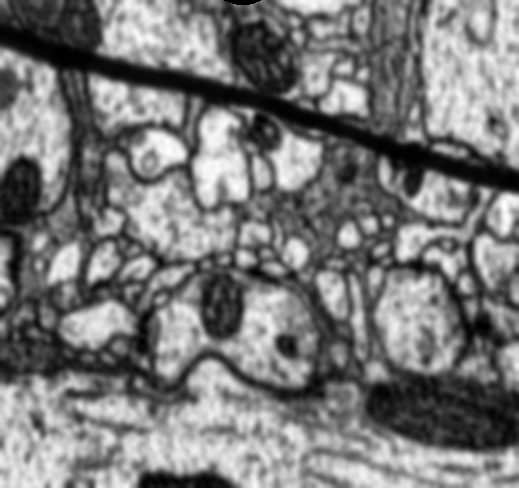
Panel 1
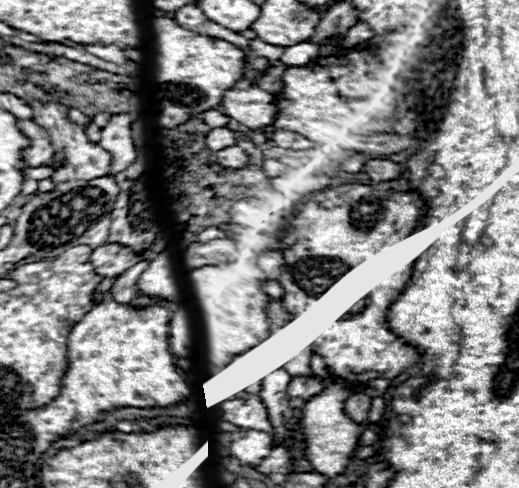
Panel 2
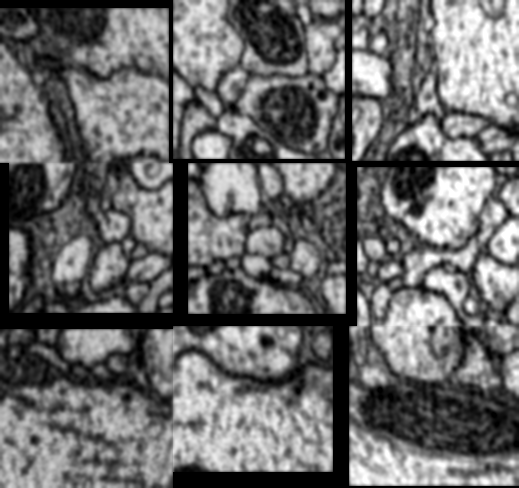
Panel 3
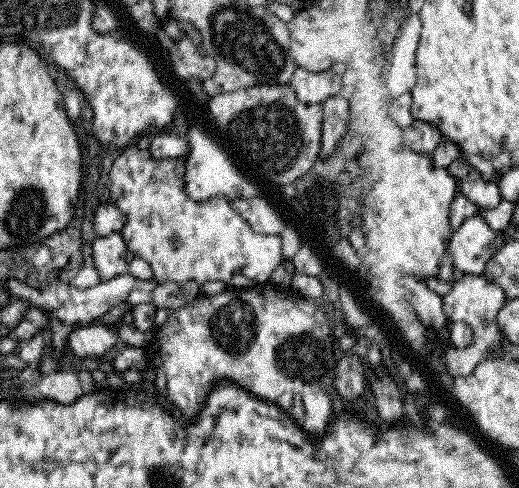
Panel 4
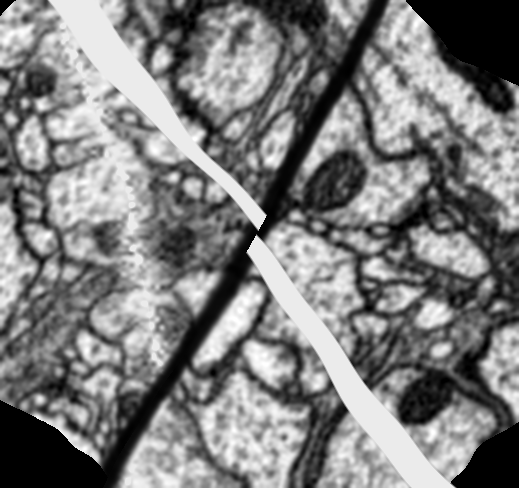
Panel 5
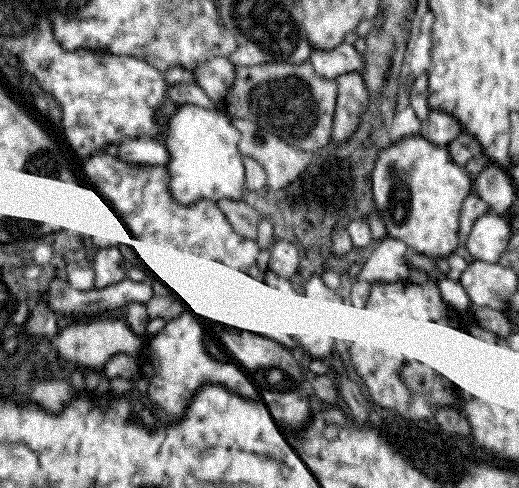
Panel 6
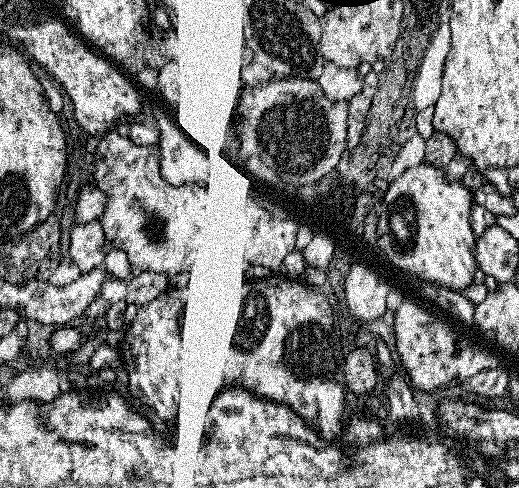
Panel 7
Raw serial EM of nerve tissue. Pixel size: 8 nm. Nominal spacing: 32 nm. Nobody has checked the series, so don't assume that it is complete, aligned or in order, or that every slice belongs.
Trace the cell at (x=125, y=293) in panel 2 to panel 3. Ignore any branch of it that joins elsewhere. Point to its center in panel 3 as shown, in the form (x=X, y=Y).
(x=197, y=118)

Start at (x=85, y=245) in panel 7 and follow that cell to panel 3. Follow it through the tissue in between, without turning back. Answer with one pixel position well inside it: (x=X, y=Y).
(x=109, y=269)

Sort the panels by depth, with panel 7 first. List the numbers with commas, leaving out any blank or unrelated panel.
7, 4, 6, 2, 5, 1, 3

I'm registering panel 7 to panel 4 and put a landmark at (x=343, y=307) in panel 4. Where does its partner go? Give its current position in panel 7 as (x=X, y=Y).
(x=349, y=298)

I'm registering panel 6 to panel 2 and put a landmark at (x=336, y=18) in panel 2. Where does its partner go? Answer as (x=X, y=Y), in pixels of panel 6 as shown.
(x=497, y=321)

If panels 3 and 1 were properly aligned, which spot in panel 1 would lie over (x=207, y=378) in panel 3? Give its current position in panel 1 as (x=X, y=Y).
(x=225, y=382)

